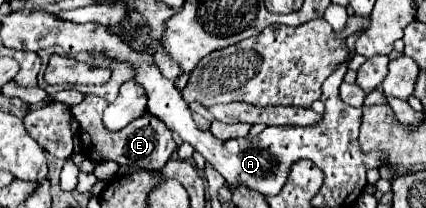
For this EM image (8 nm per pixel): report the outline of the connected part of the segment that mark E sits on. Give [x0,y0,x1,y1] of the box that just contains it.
[75,95,177,173]

